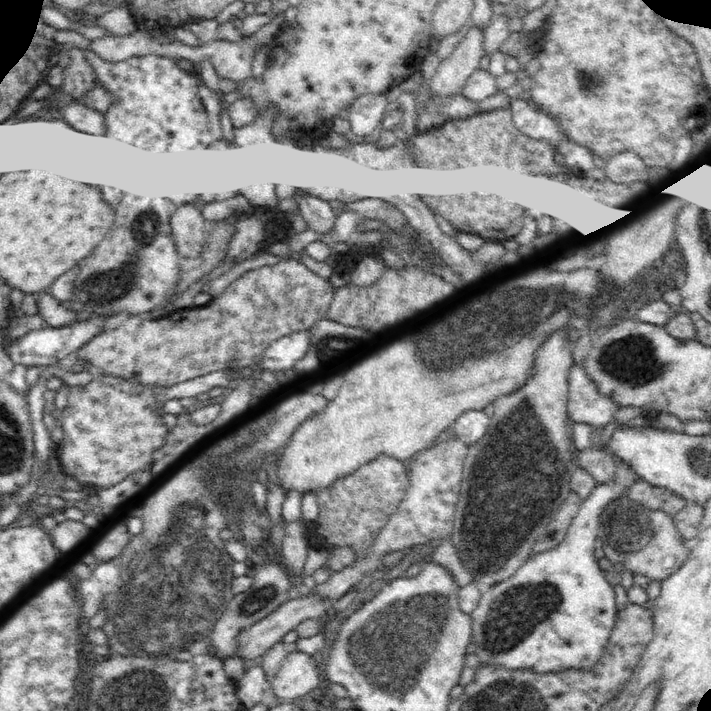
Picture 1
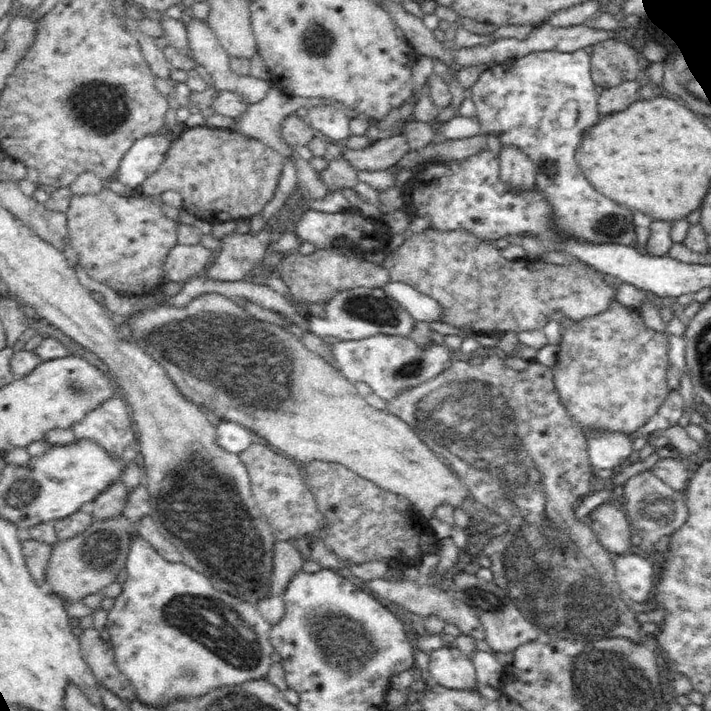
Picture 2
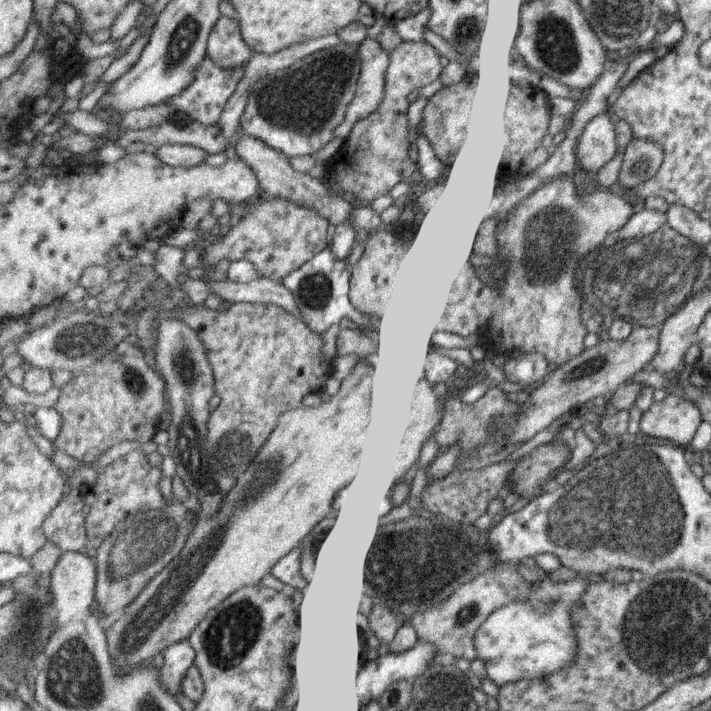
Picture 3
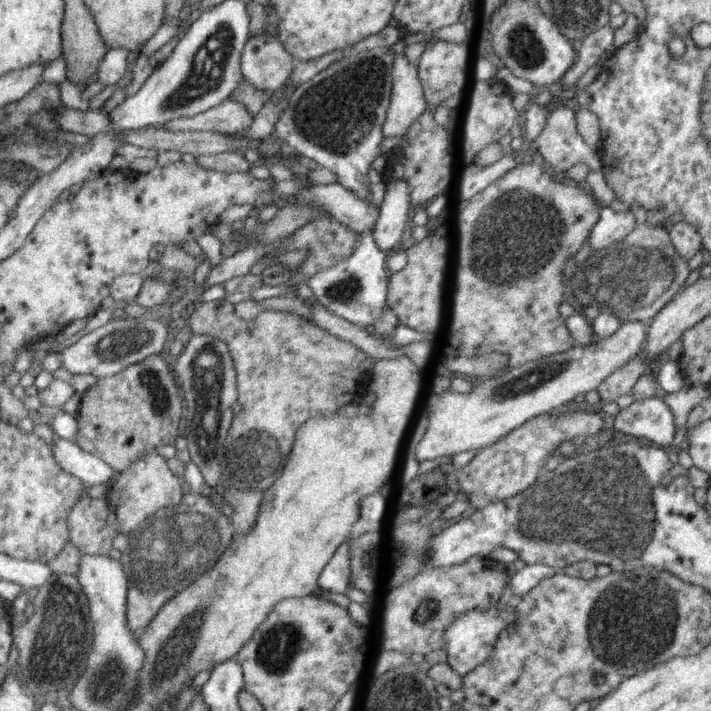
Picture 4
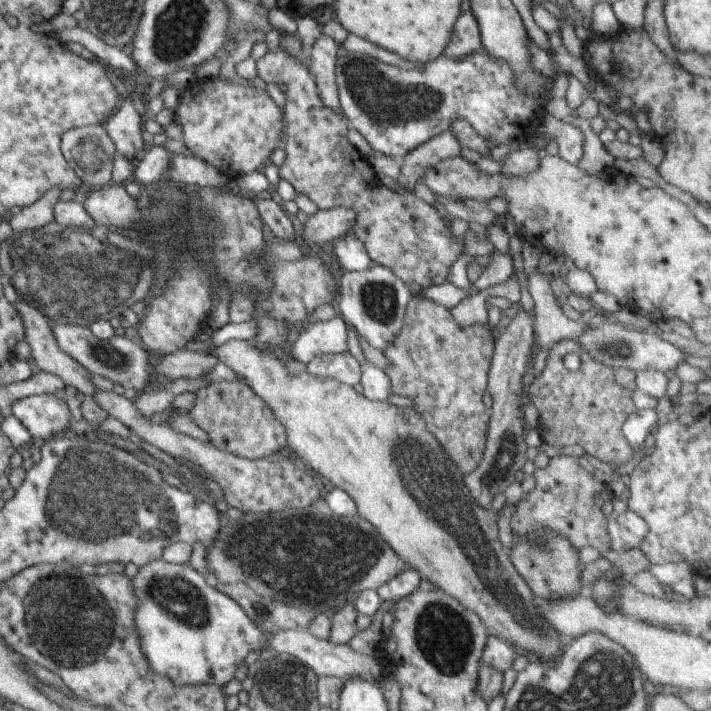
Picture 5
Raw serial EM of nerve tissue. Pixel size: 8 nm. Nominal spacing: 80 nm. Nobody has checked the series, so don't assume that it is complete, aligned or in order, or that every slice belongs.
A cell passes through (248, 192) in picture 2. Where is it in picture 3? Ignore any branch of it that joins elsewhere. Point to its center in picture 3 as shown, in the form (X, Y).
(119, 401)

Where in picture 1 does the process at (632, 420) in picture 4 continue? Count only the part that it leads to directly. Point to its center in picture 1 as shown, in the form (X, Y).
(298, 674)

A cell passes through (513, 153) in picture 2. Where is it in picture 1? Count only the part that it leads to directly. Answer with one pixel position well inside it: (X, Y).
(190, 227)

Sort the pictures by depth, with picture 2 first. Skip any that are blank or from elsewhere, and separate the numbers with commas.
2, 1, 5, 3, 4

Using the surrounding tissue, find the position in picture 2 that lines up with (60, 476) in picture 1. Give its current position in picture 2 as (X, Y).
(668, 407)

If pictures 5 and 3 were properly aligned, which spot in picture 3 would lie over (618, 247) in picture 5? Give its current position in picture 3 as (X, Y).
(61, 239)

